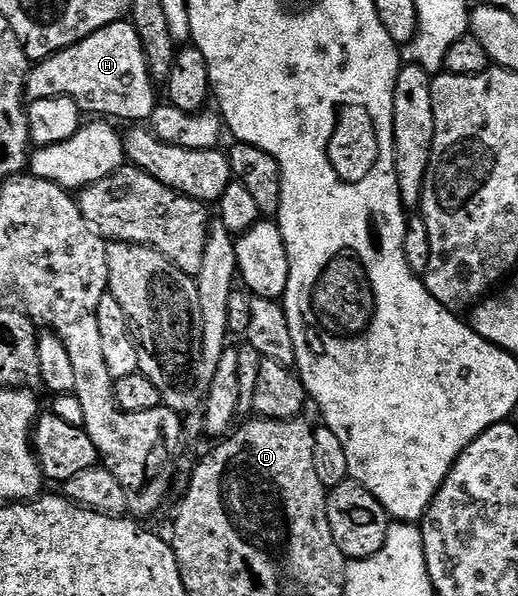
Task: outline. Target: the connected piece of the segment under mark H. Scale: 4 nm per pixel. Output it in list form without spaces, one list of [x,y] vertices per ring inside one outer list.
[[[122,18],[111,26],[103,26],[103,30],[95,30],[95,34],[83,38],[78,44],[59,50],[53,56],[48,56],[46,60],[36,61],[25,78],[25,99],[32,102],[43,98],[71,96],[81,107],[82,113],[94,112],[97,115],[94,117],[112,118],[114,121],[145,122],[157,109],[159,103],[159,97],[153,93],[153,88],[155,82],[149,73],[143,42],[139,42],[139,34],[135,26],[128,19]]]

